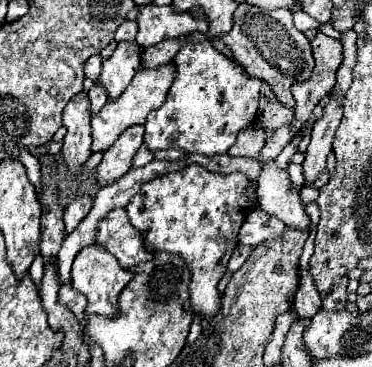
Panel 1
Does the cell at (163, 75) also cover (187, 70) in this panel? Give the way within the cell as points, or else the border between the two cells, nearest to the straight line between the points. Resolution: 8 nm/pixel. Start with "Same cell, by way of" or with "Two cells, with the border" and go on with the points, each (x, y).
Two cells, with the border (145, 126), (148, 115), (153, 110), (159, 109), (166, 102), (168, 91), (176, 80), (177, 67), (173, 61)

